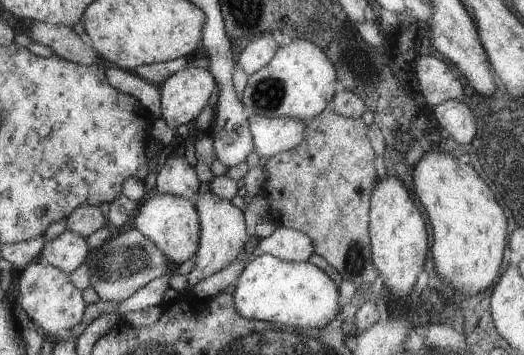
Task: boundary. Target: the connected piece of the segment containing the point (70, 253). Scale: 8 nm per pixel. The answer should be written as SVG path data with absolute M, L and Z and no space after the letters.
M68 229L54 240L46 242L41 250L45 263L63 270L68 275L78 270L82 264L89 263L90 253L86 239Z

